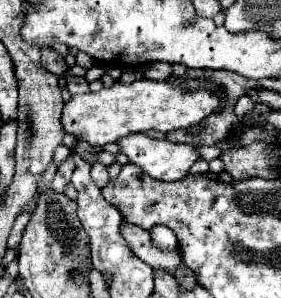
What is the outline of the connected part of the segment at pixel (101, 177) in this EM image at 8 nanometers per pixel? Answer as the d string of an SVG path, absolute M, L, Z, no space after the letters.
M93 163L93 169L91 169L91 179L93 183L97 183L97 187L105 187L109 183L109 175L107 175L107 167L103 163Z

